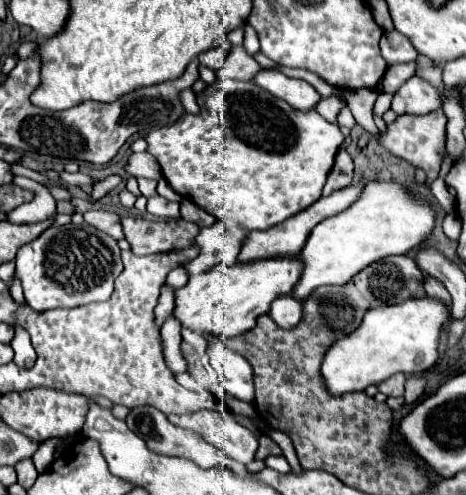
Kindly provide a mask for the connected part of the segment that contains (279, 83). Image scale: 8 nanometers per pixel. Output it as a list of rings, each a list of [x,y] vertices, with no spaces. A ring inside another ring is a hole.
[[[260,70],[258,76],[254,76],[254,82],[260,88],[266,88],[272,96],[278,96],[280,100],[286,100],[292,108],[300,112],[308,112],[316,108],[316,104],[322,100],[322,96],[316,92],[314,86],[310,86],[306,80],[296,80],[280,74],[278,70]]]

